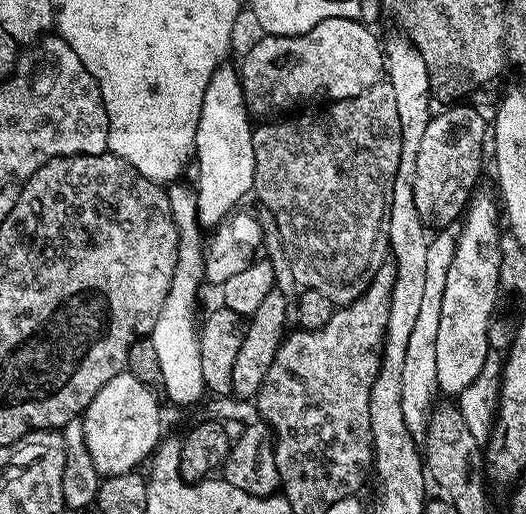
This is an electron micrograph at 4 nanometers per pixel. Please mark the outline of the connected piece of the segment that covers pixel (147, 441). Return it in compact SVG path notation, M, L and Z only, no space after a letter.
M127 371L116 375L116 379L108 379L82 414L80 420L88 443L88 455L92 455L92 463L96 463L96 471L103 478L135 472L138 464L142 460L145 462L163 440L162 413L154 393L151 386L140 383L140 379Z

